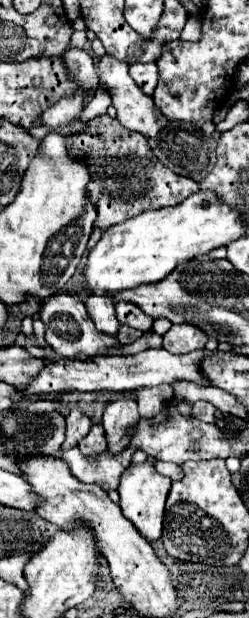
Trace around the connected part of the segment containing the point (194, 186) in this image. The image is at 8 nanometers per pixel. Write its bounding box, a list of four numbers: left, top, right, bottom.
[70,115,198,229]

